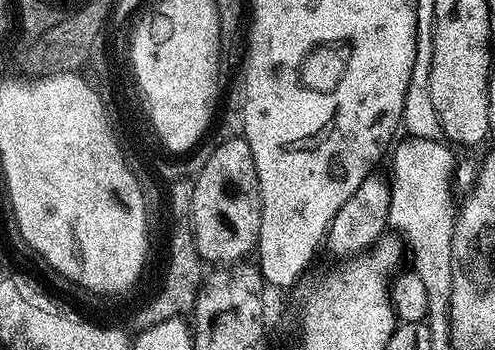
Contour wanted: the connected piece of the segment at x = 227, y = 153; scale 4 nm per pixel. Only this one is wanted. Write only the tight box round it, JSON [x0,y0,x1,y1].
[191,136,261,266]

